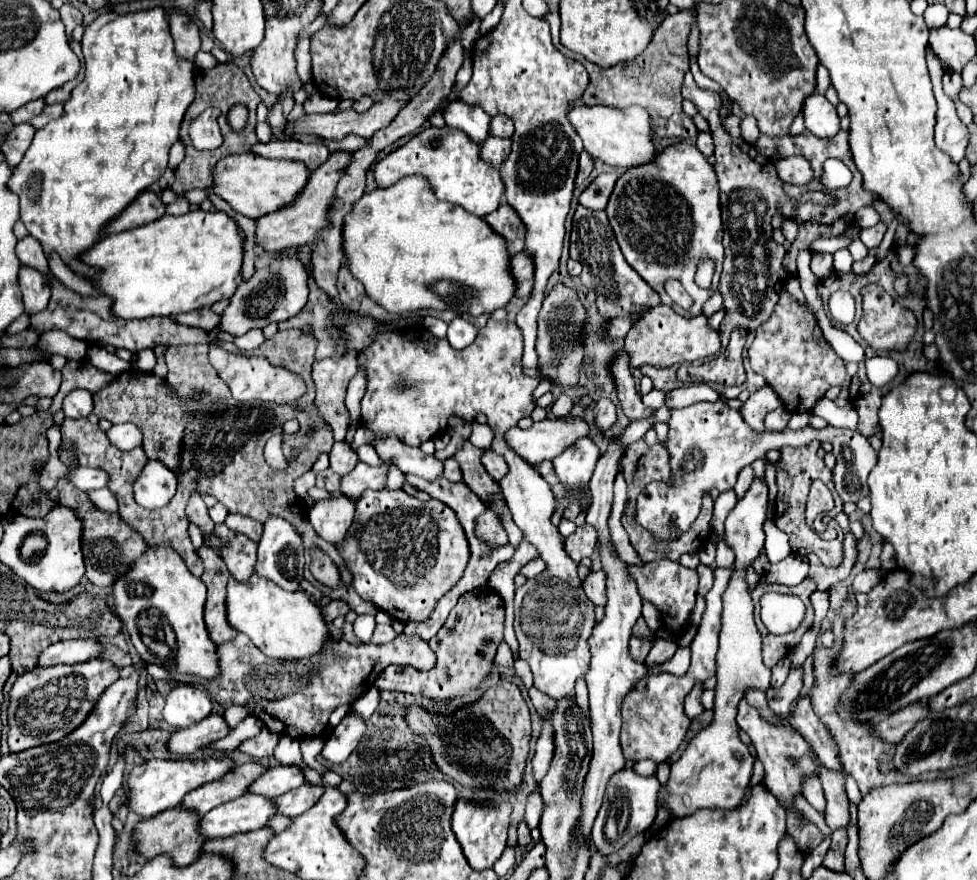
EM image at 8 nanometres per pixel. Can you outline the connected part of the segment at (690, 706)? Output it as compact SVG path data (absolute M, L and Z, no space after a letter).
M695 683L695 687L691 689L691 693L685 697L685 713L687 717L697 717L703 713L703 705L701 705L701 693L703 693L703 683Z

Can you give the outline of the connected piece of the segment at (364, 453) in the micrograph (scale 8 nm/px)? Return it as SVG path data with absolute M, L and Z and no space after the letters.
M369 444L358 447L356 449L356 453L360 461L363 461L373 467L382 463L374 447Z

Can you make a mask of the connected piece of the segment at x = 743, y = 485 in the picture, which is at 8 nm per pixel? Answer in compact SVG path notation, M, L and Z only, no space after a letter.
M747 465L747 467L744 467L743 471L739 473L739 477L737 477L737 485L735 485L737 497L743 497L743 493L749 489L751 481L753 481L753 468L751 465Z

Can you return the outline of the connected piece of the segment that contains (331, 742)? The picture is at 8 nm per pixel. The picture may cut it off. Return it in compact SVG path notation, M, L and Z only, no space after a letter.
M349 713L329 735L321 755L331 761L331 763L343 763L353 749L359 745L367 731L367 723L363 721L361 715Z

